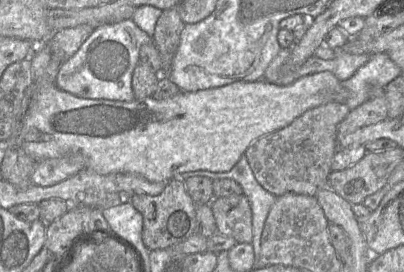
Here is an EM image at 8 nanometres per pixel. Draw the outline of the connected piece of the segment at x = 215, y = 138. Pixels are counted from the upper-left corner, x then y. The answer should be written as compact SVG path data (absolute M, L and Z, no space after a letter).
M46 42L36 44L31 56L33 98L20 124L20 144L24 151L36 161L81 154L85 159L85 169L97 174L138 174L150 182L180 179L181 174L197 170L230 171L256 139L288 126L309 109L329 102L345 104L349 97L342 81L332 72L324 71L303 76L286 86L266 80L234 82L219 88L181 92L162 101L153 97L130 102L85 99L61 90L47 76L51 57L52 52Z

